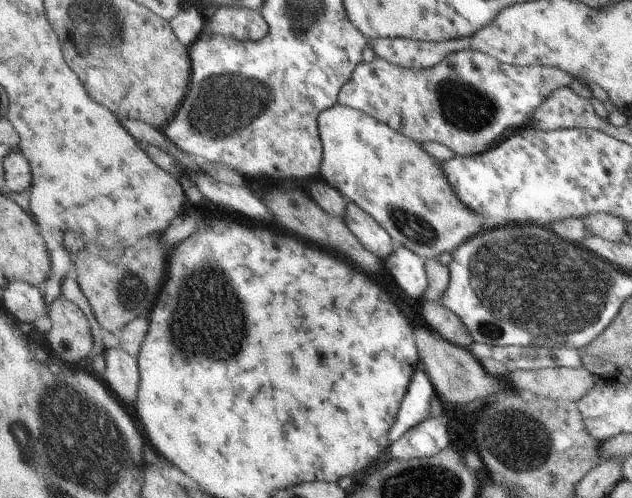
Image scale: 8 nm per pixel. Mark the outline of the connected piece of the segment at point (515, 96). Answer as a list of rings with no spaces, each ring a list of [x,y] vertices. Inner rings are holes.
[[[473,49],[449,54],[441,63],[424,69],[405,68],[375,57],[369,62],[363,61],[355,70],[349,82],[343,86],[339,100],[341,105],[366,112],[406,137],[420,143],[433,140],[444,144],[456,155],[468,157],[484,153],[497,146],[511,132],[528,126],[533,112],[553,92],[568,87],[572,77],[570,73],[555,67],[508,65],[494,56]]]

